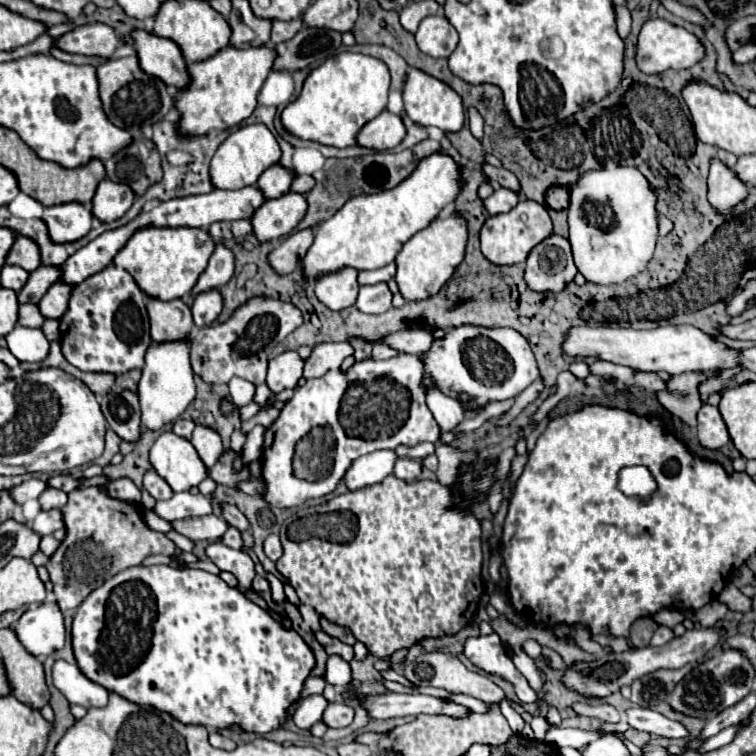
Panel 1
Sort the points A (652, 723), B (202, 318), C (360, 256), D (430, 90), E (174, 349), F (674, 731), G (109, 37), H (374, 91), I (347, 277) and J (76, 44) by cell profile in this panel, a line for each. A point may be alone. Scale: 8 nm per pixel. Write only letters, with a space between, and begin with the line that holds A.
A F
B
C
D
E
G J
H
I

